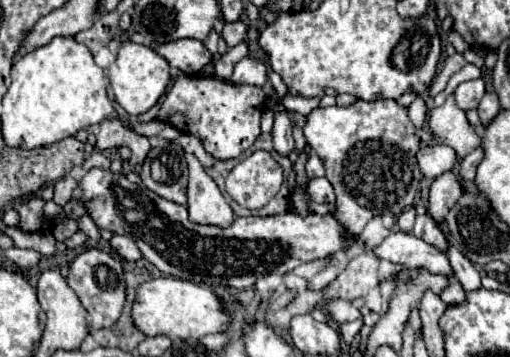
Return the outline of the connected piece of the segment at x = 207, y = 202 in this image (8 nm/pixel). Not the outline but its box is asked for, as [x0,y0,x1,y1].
[185,154,235,226]

